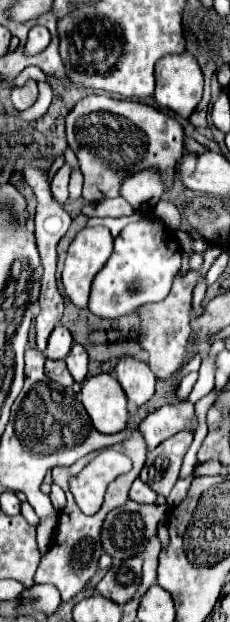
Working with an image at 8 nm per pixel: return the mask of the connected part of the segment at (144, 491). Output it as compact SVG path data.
M136 479L130 487L130 499L136 501L136 503L156 503L156 497L158 495L140 479Z

